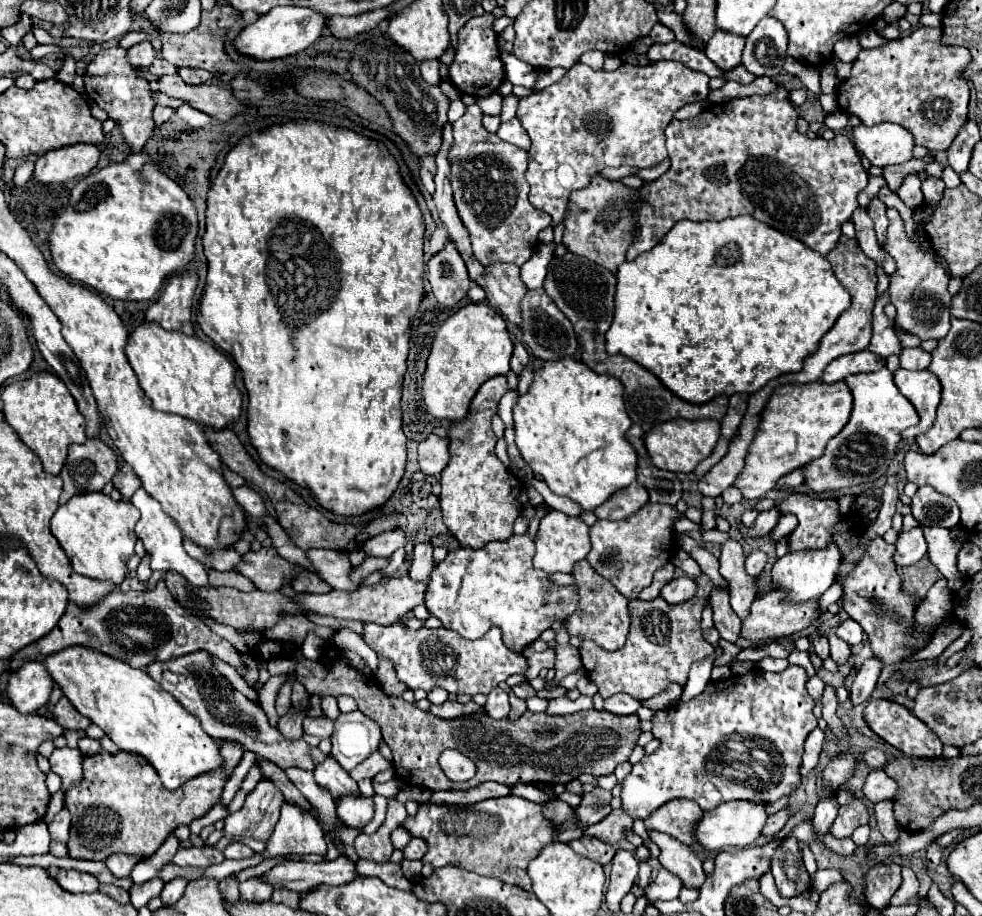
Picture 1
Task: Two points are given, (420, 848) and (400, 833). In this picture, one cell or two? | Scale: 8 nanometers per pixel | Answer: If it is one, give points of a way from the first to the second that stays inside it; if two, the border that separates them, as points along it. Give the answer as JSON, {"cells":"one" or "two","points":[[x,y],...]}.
{"cells":"two","points":[[403,850],[406,848],[406,845],[408,845],[408,843],[413,839],[413,837]]}

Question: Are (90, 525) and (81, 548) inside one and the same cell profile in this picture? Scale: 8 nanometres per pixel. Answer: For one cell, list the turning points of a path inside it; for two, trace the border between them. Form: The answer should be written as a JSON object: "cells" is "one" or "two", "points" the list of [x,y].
{"cells":"one","points":[[74,533]]}

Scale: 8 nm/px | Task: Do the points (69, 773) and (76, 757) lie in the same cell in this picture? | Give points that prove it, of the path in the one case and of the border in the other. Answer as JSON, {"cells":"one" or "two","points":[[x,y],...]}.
{"cells":"one","points":[[71,765]]}

